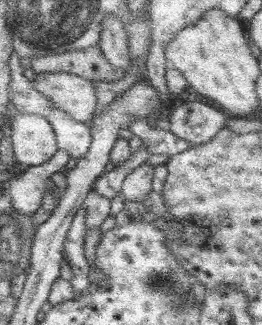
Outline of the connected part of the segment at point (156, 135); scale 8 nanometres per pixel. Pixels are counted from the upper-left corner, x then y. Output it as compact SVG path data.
M136 118L128 122L127 128L128 131L141 139L141 145L146 147L148 157L156 154L164 155L167 160L189 149L189 143L185 139L180 139L178 136L172 135L169 131L151 130L145 118Z

